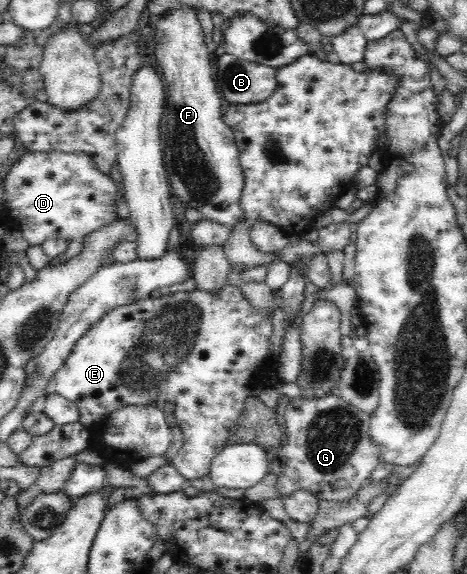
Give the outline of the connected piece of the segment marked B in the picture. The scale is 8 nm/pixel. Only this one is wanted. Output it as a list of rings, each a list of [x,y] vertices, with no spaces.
[[[224,53],[220,56],[213,56],[216,60],[215,85],[225,104],[253,104],[268,99],[269,95],[276,89],[277,71],[272,67],[260,65],[254,61],[239,59],[237,55]]]

